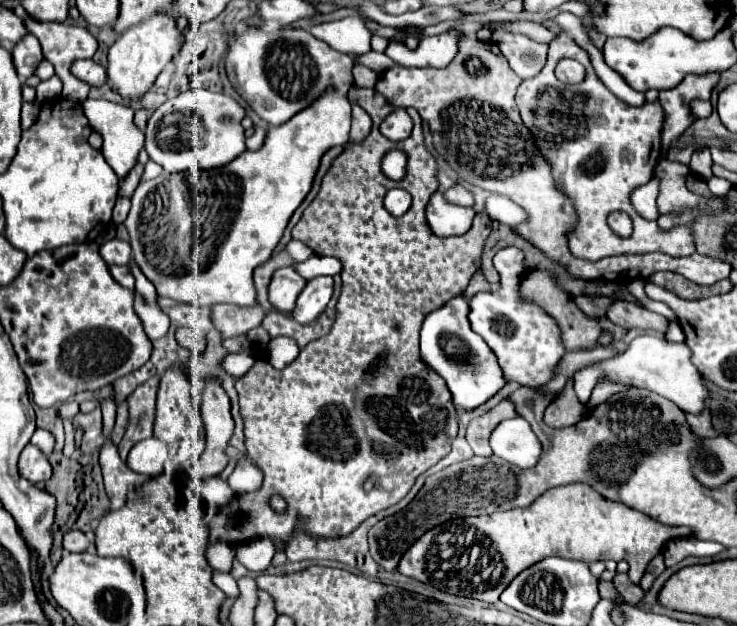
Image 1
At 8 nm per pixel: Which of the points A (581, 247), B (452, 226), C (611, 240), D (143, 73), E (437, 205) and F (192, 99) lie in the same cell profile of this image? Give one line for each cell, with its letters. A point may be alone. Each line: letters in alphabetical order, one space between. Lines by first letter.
A C
B E
D
F

